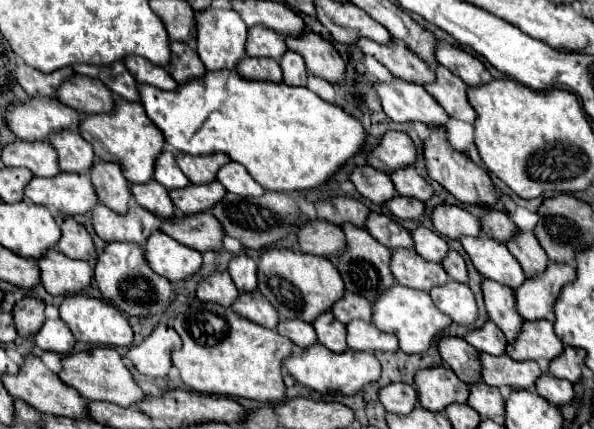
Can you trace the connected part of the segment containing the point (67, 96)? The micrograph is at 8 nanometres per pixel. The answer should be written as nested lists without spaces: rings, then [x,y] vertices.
[[[73,74],[61,82],[55,92],[57,100],[69,108],[77,108],[83,114],[107,114],[111,112],[115,100],[101,80]]]

